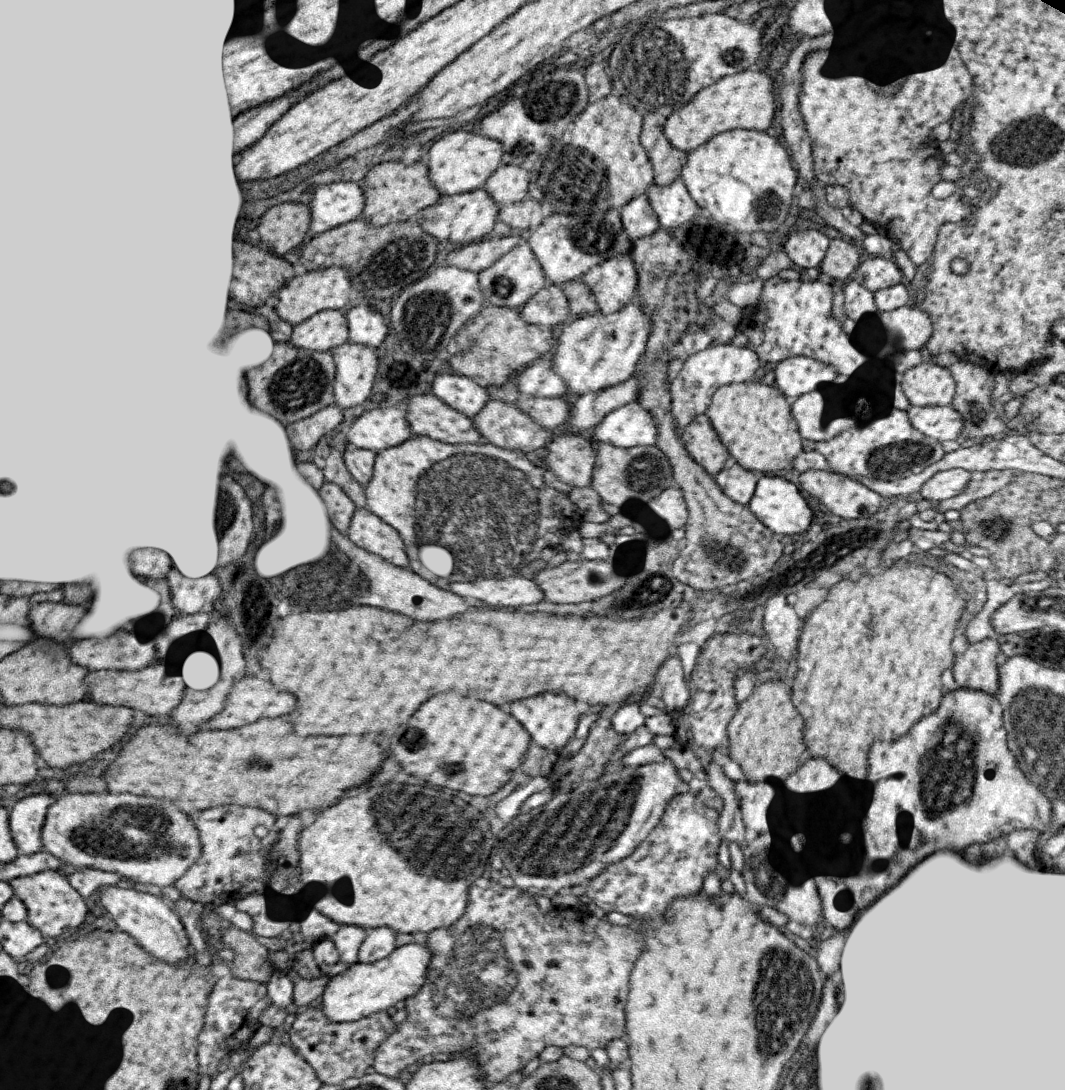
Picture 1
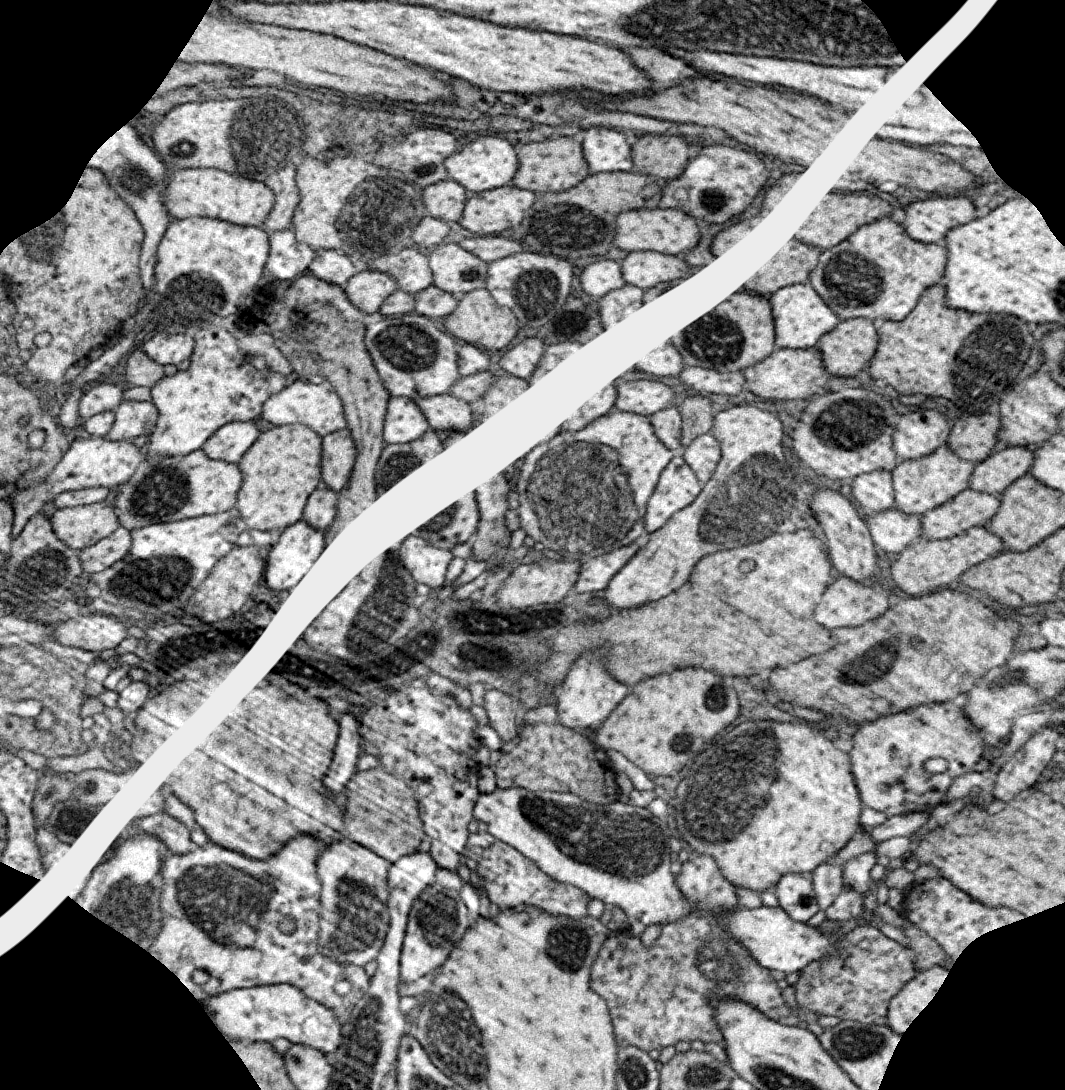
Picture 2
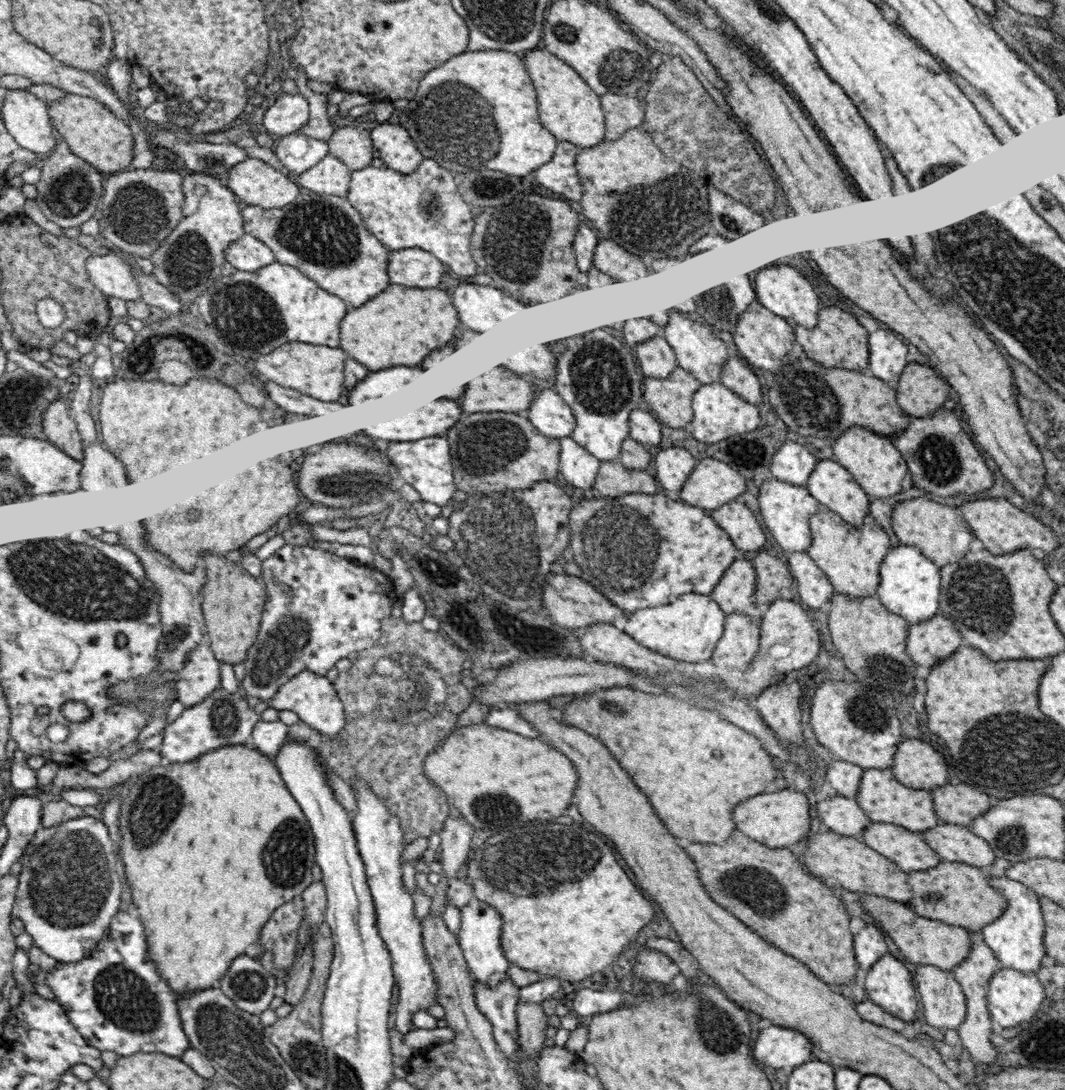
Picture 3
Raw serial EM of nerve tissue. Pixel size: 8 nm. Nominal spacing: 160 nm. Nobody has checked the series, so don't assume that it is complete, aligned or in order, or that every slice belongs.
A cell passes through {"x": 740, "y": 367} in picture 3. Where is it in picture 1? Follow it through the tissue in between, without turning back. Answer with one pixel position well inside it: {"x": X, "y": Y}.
{"x": 475, "y": 258}

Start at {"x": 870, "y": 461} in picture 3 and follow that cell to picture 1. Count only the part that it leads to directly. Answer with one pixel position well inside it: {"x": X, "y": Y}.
{"x": 297, "y": 300}

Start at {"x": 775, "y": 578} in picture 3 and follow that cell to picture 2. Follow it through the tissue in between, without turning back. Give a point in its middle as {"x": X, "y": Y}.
{"x": 697, "y": 419}

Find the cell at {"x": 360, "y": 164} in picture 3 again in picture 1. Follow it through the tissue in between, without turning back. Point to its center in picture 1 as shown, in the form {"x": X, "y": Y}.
{"x": 839, "y": 260}

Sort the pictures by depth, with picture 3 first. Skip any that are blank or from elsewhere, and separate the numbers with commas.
3, 2, 1

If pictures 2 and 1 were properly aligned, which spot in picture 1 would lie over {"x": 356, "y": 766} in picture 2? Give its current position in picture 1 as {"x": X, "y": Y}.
{"x": 785, "y": 670}

